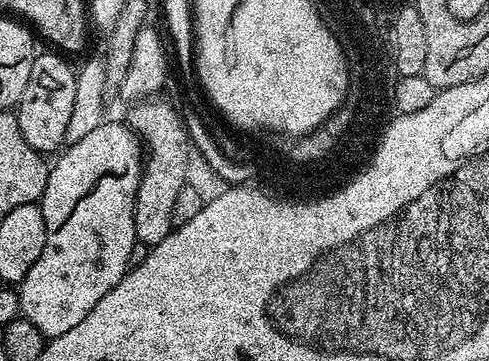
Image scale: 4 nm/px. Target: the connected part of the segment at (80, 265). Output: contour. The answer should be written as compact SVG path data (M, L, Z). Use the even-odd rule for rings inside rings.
M104 120L102 125L98 125L96 129L89 131L89 135L77 139L77 143L67 145L58 154L60 157L56 159L55 165L53 161L50 166L41 202L45 215L45 231L47 232L45 247L41 247L41 255L37 258L37 263L33 263L33 267L29 267L29 275L25 275L25 279L18 282L17 285L20 314L25 319L29 319L29 323L33 323L33 327L37 327L37 331L41 331L44 338L50 339L57 335L65 335L65 331L77 327L77 323L81 323L81 319L85 319L85 315L89 315L89 311L93 311L93 307L97 307L97 303L101 303L101 299L105 299L105 295L109 295L109 291L113 291L113 287L117 287L117 283L121 283L121 279L127 274L127 270L132 268L131 256L134 255L135 249L137 250L133 211L135 210L135 196L139 186L141 162L145 157L145 149L139 138L135 136L134 131L131 130L130 125L122 120L119 121Z

